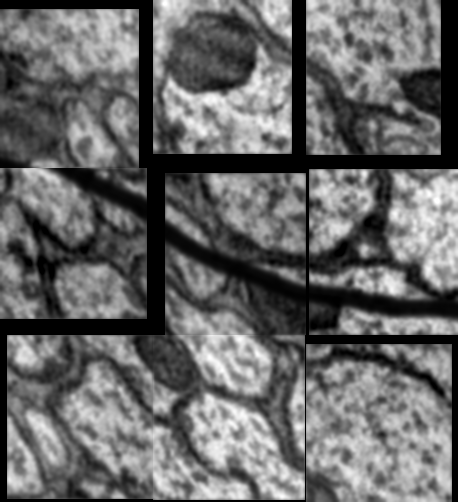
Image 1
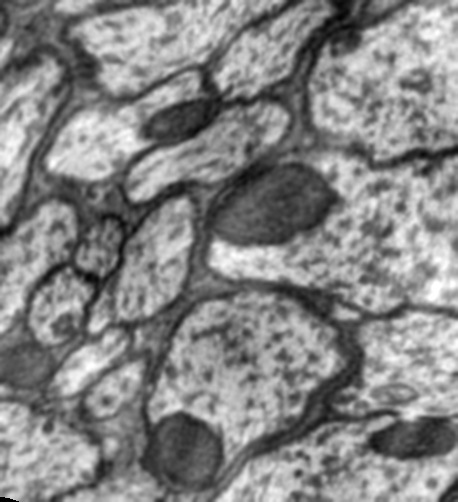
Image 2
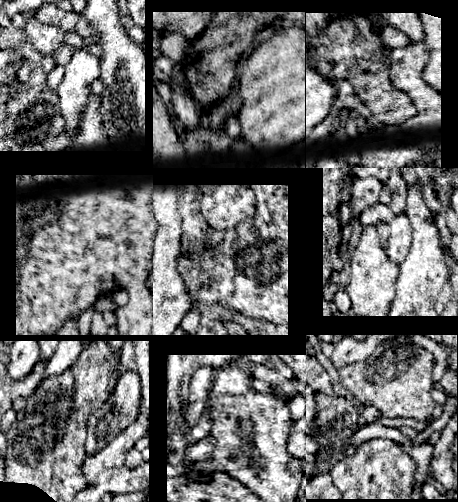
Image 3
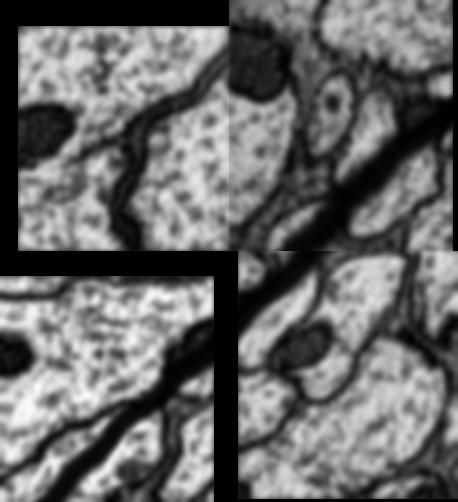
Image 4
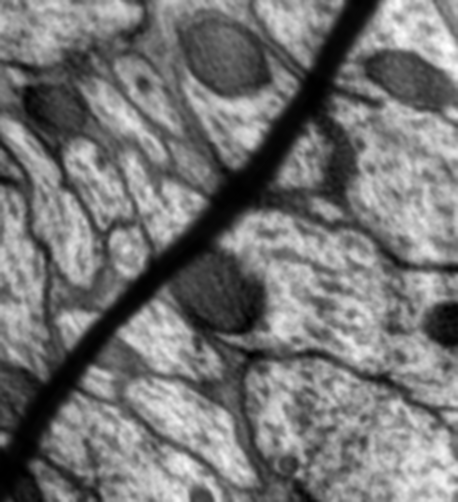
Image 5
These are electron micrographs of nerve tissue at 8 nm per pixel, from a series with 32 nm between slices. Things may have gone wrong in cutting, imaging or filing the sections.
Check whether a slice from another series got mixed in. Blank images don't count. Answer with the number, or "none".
3

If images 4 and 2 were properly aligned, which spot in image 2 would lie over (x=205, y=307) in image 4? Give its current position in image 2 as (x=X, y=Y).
(x=248, y=256)

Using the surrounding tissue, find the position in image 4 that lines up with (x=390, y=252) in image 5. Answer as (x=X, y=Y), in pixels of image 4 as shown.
(x=63, y=288)

